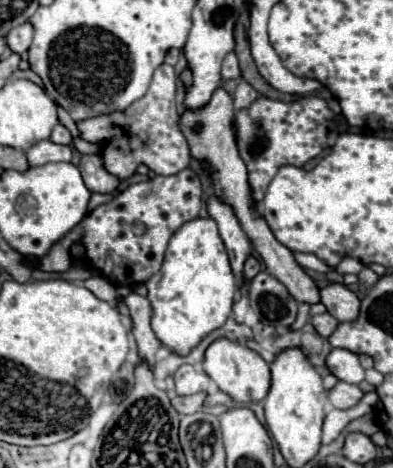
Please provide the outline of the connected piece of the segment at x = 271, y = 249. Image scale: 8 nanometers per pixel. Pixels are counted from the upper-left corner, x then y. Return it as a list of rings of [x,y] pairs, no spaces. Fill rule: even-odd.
[[[218,87],[212,93],[212,99],[198,107],[198,109],[184,109],[182,117],[180,117],[180,129],[182,133],[186,133],[186,139],[190,143],[190,153],[196,159],[206,159],[210,165],[210,179],[212,179],[212,189],[214,189],[214,197],[218,197],[224,205],[230,205],[232,211],[236,213],[244,233],[248,235],[250,243],[254,245],[258,257],[262,259],[262,263],[266,265],[266,271],[270,275],[274,275],[286,289],[288,293],[298,301],[298,303],[308,303],[308,305],[316,305],[320,303],[320,293],[318,293],[318,285],[314,283],[314,279],[296,263],[292,251],[284,245],[280,245],[262,211],[258,209],[254,197],[252,197],[252,189],[248,185],[248,173],[246,173],[246,165],[238,153],[238,145],[236,145],[236,129],[234,129],[234,107],[232,107],[232,97],[228,95],[228,91],[224,87]]]

